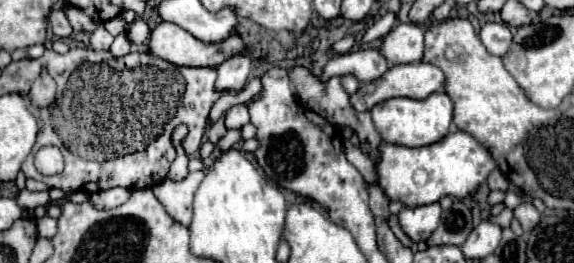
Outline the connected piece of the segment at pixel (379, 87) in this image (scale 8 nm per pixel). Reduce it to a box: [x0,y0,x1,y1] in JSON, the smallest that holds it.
[350,63,444,111]

